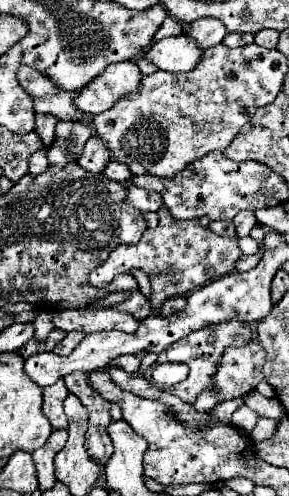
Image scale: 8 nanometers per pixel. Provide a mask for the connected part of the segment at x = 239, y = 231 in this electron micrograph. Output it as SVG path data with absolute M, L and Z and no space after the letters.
M242 210L242 212L238 212L238 214L236 214L236 218L234 218L236 236L238 236L238 238L248 236L248 234L250 234L250 230L254 228L254 224L256 224L256 218L254 218L254 214L252 214L250 210Z

